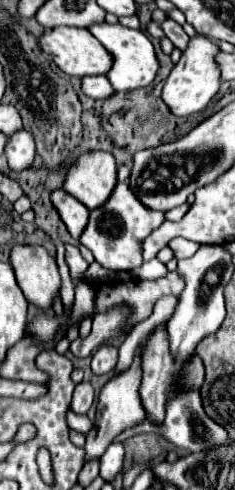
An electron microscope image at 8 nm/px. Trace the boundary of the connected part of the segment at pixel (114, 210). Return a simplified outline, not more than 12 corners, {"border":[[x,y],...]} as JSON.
{"border":[[118,182],[112,200],[90,212],[80,236],[114,272],[142,264],[142,242],[164,212]]}

